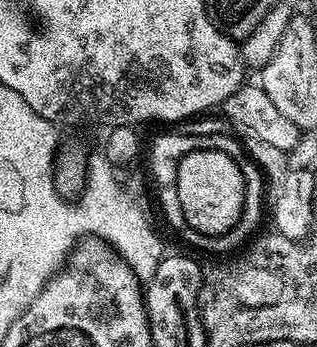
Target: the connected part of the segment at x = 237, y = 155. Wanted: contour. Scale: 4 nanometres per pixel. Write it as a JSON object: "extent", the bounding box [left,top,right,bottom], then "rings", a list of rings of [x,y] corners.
{"extent":[150,132,266,252],"rings":[[[166,132],[158,135],[150,146],[150,174],[160,210],[165,220],[172,227],[180,228],[180,230],[186,228],[186,219],[184,218],[183,210],[180,209],[178,182],[179,160],[184,159],[188,153],[192,153],[196,149],[218,149],[222,153],[228,154],[229,157],[241,166],[241,174],[248,187],[244,206],[242,207],[241,218],[237,220],[237,224],[232,230],[228,230],[225,234],[213,239],[212,244],[214,244],[214,248],[218,252],[232,252],[238,248],[239,250],[243,249],[257,235],[257,232],[260,230],[258,228],[262,222],[262,216],[265,217],[266,214],[266,204],[262,202],[264,184],[266,185],[264,175],[260,167],[248,158],[241,141],[235,135],[228,134],[224,132],[208,132],[206,134]]]}

